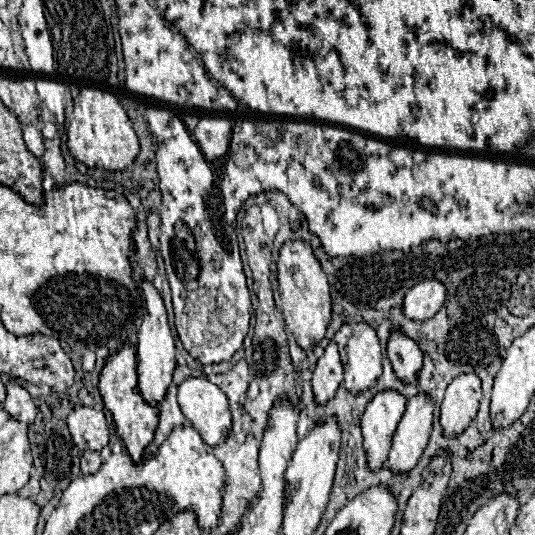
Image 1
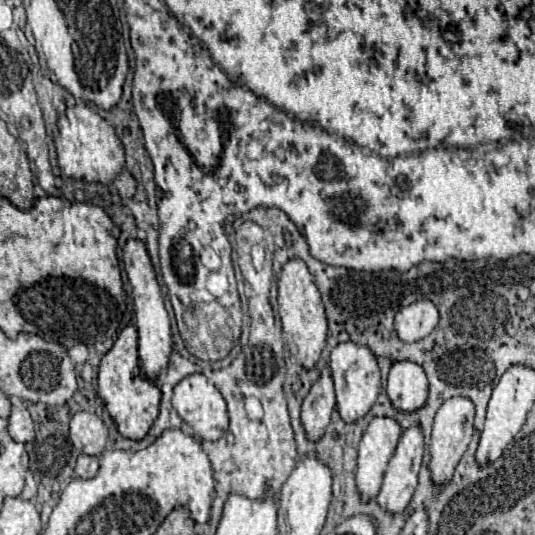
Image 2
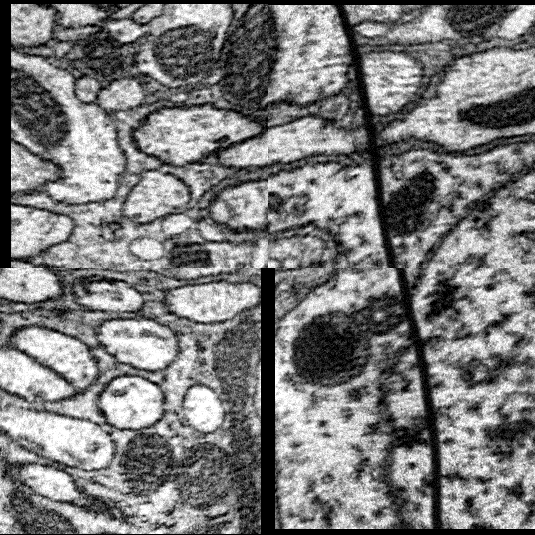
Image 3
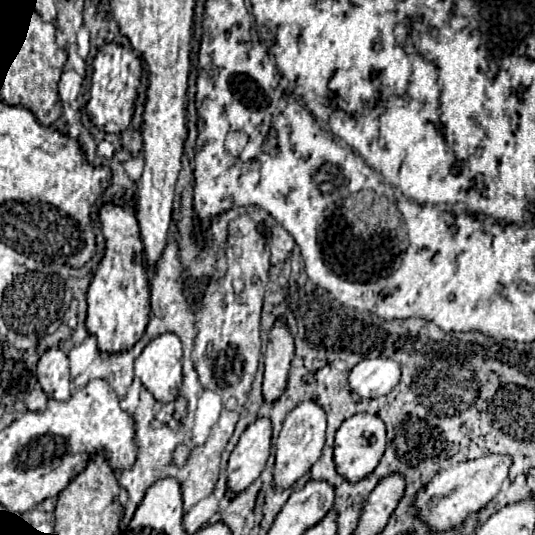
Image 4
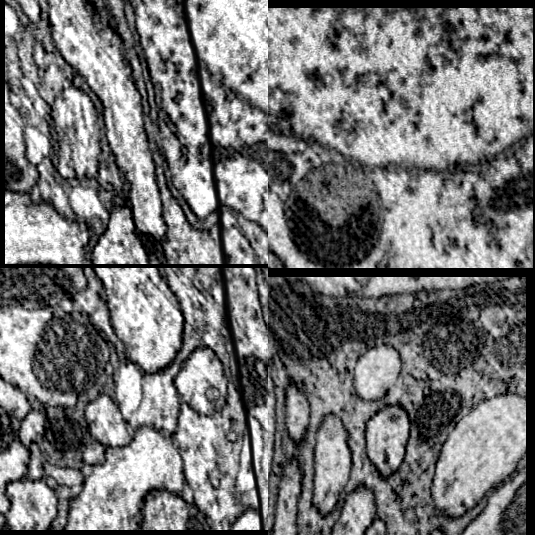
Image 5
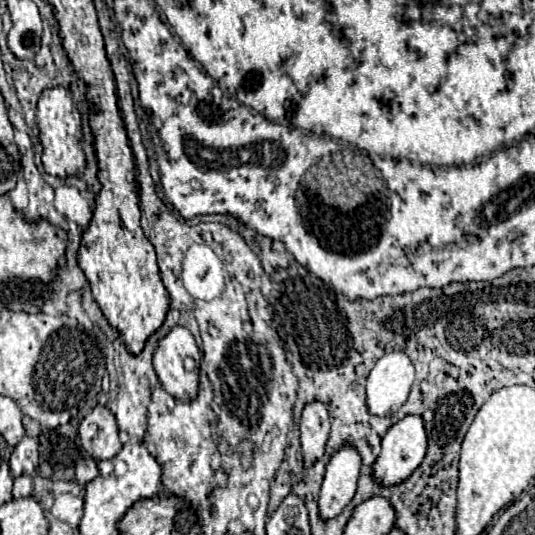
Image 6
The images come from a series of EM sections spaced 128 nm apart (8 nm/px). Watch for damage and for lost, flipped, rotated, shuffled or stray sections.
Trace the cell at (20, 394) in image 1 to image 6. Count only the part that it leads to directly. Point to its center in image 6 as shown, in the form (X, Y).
(26, 459)

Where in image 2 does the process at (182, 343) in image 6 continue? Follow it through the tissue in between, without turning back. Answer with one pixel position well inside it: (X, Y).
(197, 399)

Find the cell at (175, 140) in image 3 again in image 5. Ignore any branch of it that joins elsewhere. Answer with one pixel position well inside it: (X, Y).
(146, 318)

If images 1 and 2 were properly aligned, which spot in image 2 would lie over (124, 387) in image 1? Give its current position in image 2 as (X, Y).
(122, 394)

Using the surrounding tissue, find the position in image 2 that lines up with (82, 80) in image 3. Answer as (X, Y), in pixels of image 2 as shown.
(77, 469)

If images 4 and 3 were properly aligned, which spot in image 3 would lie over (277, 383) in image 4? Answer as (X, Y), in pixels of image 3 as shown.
(167, 303)

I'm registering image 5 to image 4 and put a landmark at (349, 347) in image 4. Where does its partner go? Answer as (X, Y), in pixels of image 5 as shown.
(353, 334)

